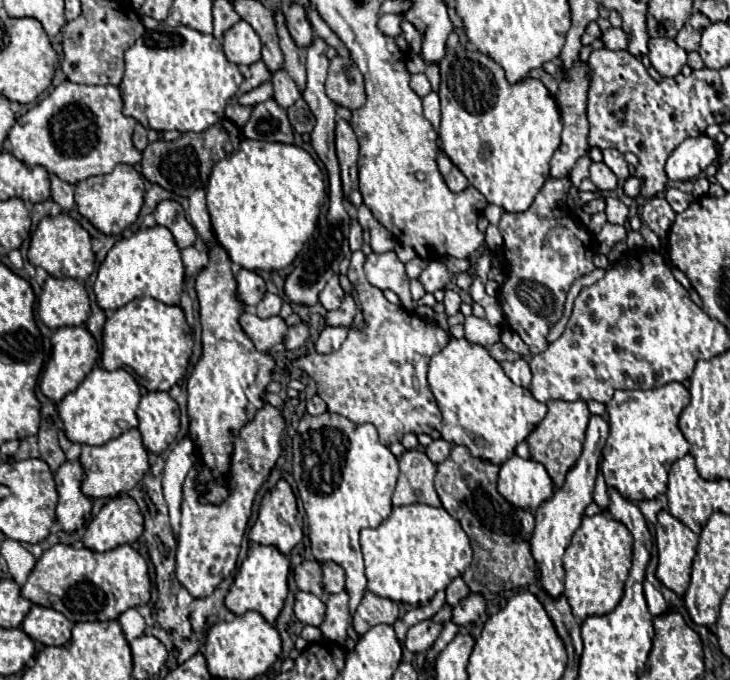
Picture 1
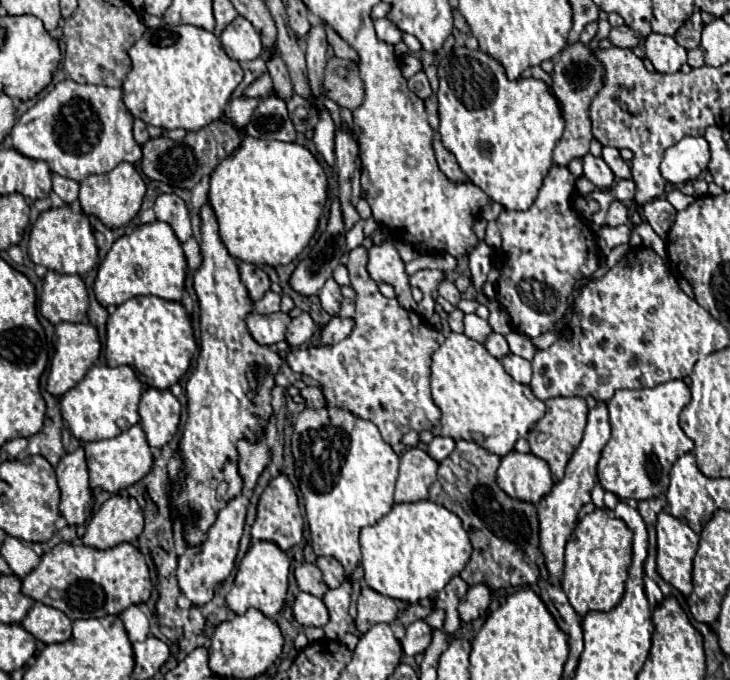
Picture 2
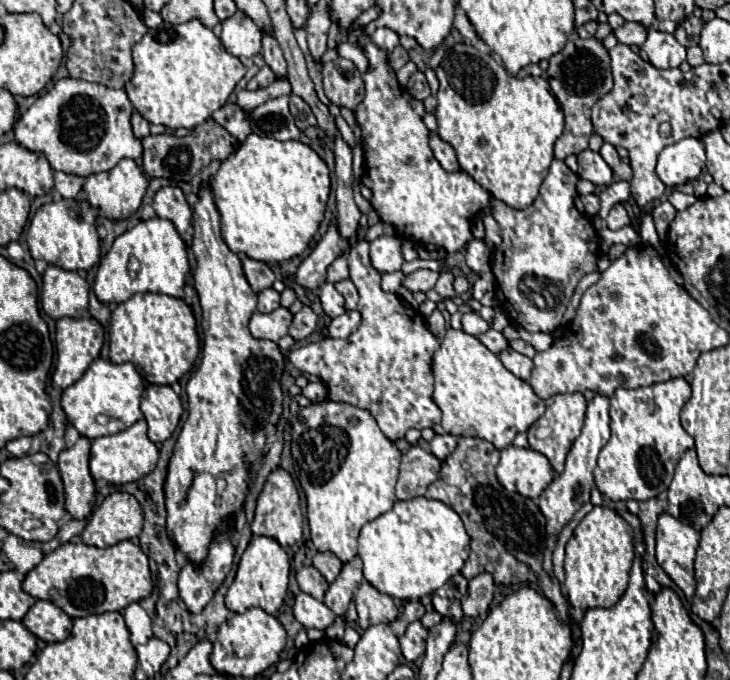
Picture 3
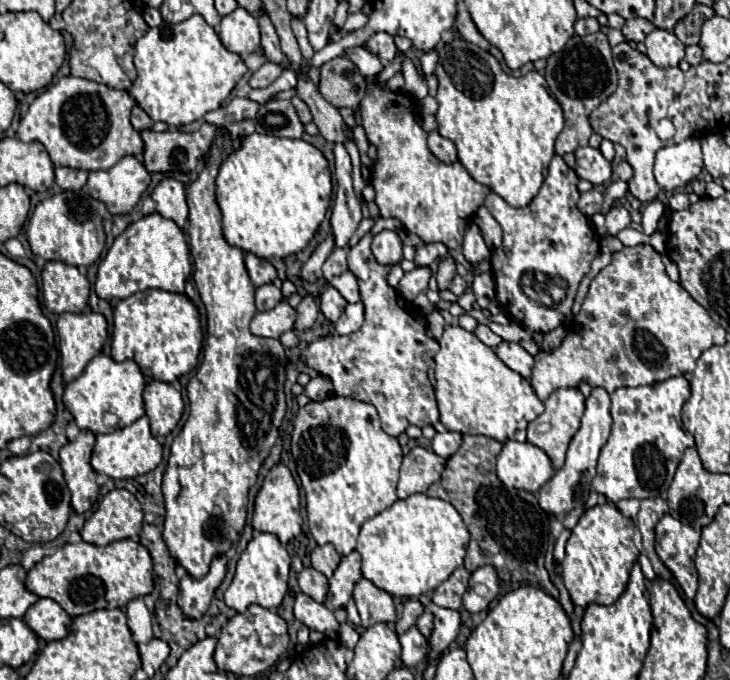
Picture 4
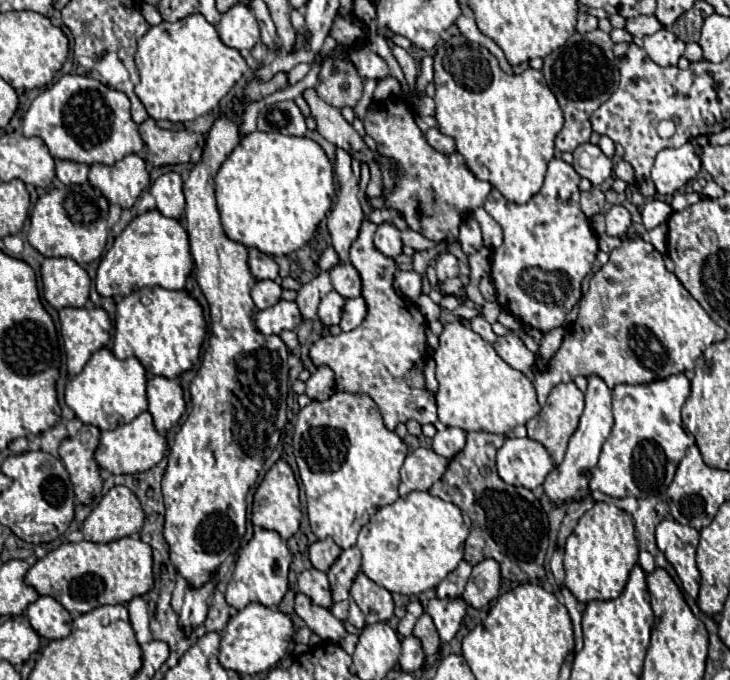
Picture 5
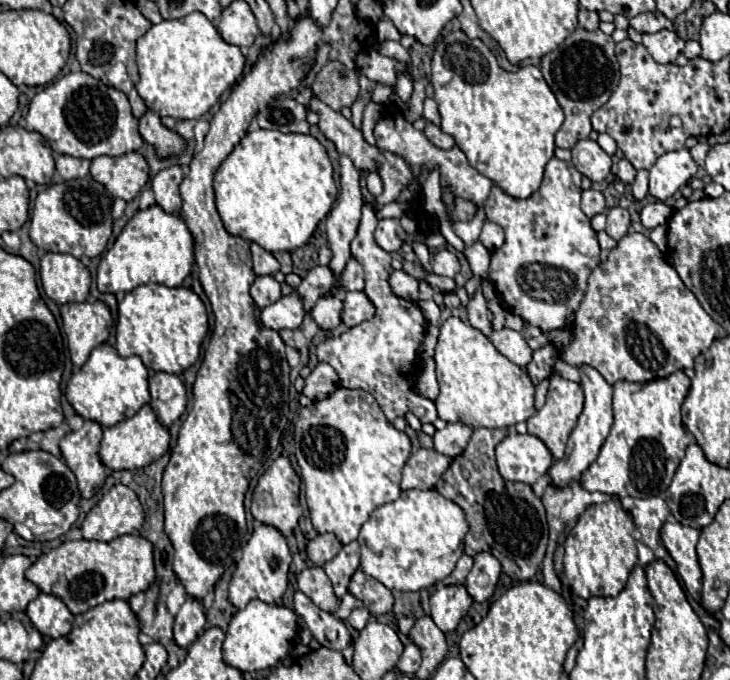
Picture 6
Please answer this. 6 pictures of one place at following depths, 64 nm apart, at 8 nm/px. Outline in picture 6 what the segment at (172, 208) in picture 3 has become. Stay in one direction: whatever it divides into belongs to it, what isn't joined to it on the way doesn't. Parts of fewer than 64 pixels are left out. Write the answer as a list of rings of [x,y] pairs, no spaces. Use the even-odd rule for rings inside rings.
[[[170,166],[158,172],[150,182],[156,194],[156,204],[168,214],[176,214],[182,208],[180,182],[182,182],[182,170],[178,166]]]

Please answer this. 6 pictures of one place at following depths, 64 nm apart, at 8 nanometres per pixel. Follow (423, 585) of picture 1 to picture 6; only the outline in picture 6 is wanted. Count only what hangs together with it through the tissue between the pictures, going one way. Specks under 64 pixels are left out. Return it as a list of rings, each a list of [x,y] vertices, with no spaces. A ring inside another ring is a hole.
[[[408,490],[402,492],[396,502],[378,506],[370,520],[362,526],[358,544],[362,552],[360,568],[382,582],[388,590],[402,590],[402,592],[420,592],[424,588],[436,586],[442,582],[456,566],[458,558],[464,552],[464,536],[468,532],[468,522],[464,520],[464,512],[452,500],[440,496],[436,490]]]

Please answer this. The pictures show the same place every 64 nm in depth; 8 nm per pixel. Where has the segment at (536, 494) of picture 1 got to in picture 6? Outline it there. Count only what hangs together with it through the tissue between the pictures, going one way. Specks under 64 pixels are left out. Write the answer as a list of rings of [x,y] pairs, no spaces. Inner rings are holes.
[[[510,432],[496,446],[496,462],[504,480],[534,486],[536,480],[548,472],[554,458],[536,436]]]

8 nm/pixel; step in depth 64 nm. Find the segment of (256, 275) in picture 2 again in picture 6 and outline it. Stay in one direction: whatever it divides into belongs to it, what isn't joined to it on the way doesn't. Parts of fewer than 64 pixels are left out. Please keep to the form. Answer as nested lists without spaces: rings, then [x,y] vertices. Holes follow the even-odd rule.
[[[250,244],[250,250],[252,250],[252,264],[254,264],[254,274],[256,276],[274,276],[278,270],[280,270],[280,264],[278,260],[266,252],[264,248],[260,248],[258,244]]]

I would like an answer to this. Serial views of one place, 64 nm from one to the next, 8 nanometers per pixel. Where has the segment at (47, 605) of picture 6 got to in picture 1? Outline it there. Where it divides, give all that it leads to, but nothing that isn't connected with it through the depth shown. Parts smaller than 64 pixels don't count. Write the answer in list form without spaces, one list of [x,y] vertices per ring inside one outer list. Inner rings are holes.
[[[32,606],[26,616],[28,616],[28,620],[24,618],[22,630],[32,640],[36,640],[44,646],[60,646],[70,640],[72,622],[64,614],[60,614],[52,608]]]

